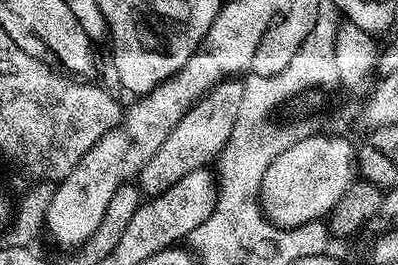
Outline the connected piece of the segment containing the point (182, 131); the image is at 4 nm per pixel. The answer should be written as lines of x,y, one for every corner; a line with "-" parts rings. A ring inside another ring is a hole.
240,78
225,79
222,83
214,85
182,117
179,125
171,129
171,137
167,137
167,141
159,145
159,153
155,153
151,161
147,161
139,176
142,192
149,197
162,194
189,173
208,168
227,145
231,137
231,129
235,129
235,121
239,121
239,109
242,106
243,82

